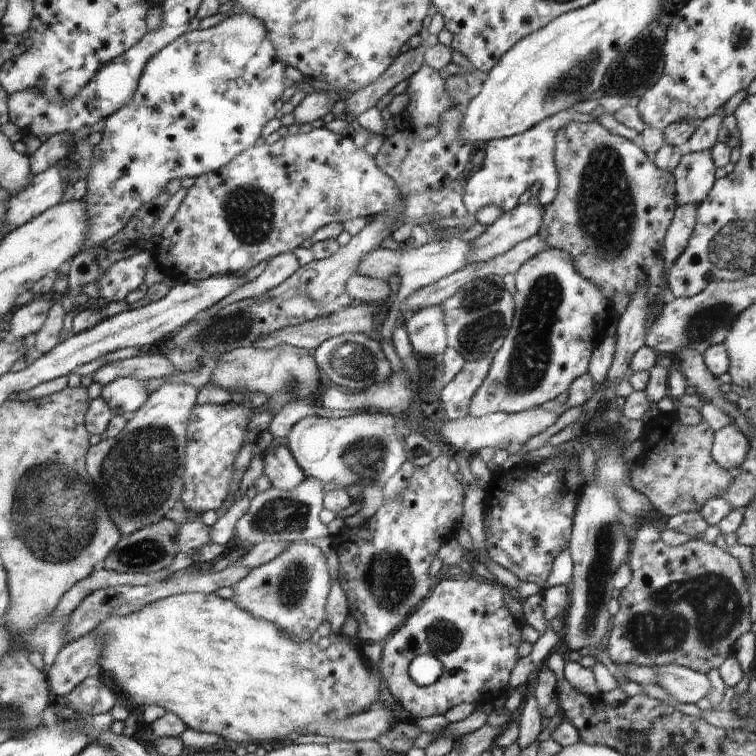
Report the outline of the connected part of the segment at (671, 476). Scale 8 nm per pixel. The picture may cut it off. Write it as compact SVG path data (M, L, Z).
M670 409L669 414L659 411L656 418L645 422L643 427L643 448L639 457L634 462L634 469L630 468L630 482L634 490L641 492L655 506L658 515L674 518L678 513L699 512L708 501L714 497L722 497L734 484L734 478L725 468L720 467L712 459L710 450L714 440L714 432L706 421L700 422L698 426L684 426L676 411Z

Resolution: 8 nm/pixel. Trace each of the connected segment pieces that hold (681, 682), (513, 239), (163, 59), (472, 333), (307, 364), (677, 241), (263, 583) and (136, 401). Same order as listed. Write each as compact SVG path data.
M676 664L654 666L658 670L658 682L664 692L672 694L672 698L680 703L696 704L710 692L710 680L707 674Z
M526 203L502 214L485 232L470 242L472 252L468 266L476 262L488 262L538 233L544 218L543 209L542 203L538 206Z
M240 14L240 16L226 16L225 19L216 26L207 29L197 29L192 32L185 32L166 46L158 54L148 60L140 77L135 96L126 106L121 107L114 114L105 118L104 128L102 129L102 139L92 150L93 162L91 171L86 176L87 190L82 198L82 202L87 203L88 216L90 216L90 230L88 230L87 242L83 247L102 246L108 238L122 232L126 228L132 217L139 212L142 206L152 203L156 197L170 184L171 180L182 180L182 178L198 178L206 173L216 172L224 165L227 165L232 158L236 158L244 150L251 149L260 138L262 128L274 118L276 114L276 102L284 92L284 70L285 62L279 59L275 43L270 39L267 26L259 18L254 18L250 14Z
M501 276L478 277L467 282L442 304L448 348L454 348L465 361L493 358L502 346L514 318L514 297L502 282Z
M288 344L274 346L270 350L262 348L240 347L221 355L216 361L216 370L206 382L207 386L218 386L226 389L232 396L236 390L244 392L260 392L260 390L278 390L278 380L284 390L284 384L296 384L296 374L316 374L318 367L314 364L314 358L306 349L292 348Z
M688 204L688 206L678 206L675 210L674 220L671 222L666 236L664 267L667 268L667 272L670 272L672 264L684 252L684 248L692 236L698 208L699 206Z
M304 541L288 543L288 548L280 552L270 562L250 570L240 582L232 586L232 599L238 606L256 618L275 622L296 642L304 644L310 634L324 622L324 604L330 590L328 564L316 545Z
M116 378L102 387L100 398L106 402L113 416L133 415L147 402L150 391L145 381L136 378Z

